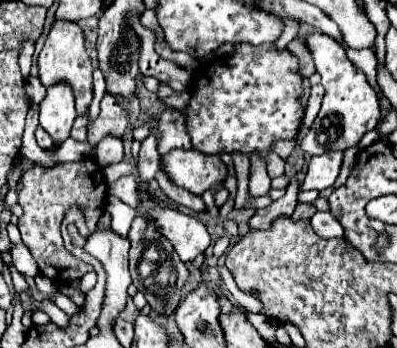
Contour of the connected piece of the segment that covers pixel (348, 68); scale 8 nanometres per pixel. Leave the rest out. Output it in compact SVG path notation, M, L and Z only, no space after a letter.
M311 33L303 39L303 43L313 55L315 69L321 75L321 85L325 87L325 97L321 103L321 111L317 113L309 133L301 141L301 147L309 155L321 155L333 149L345 151L357 145L363 133L375 129L379 121L379 103L377 103L375 89L369 85L365 73L347 59L345 49L329 35Z

